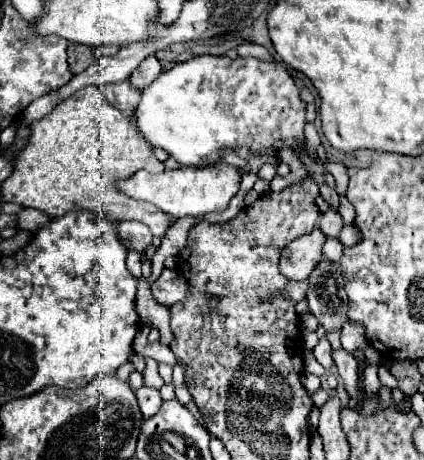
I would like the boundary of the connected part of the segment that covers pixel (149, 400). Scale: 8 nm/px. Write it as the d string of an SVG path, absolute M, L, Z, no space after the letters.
M143 385L141 389L135 391L135 395L137 395L139 407L141 407L141 413L143 413L145 419L157 415L157 411L161 409L161 403L163 403L163 399L159 395L159 389L153 389L153 387Z

